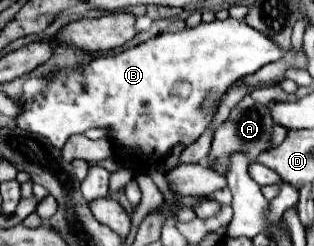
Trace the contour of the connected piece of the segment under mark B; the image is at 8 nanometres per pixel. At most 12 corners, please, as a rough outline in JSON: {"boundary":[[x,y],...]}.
{"boundary":[[232,17],[60,71],[16,117],[62,149],[196,141],[208,91],[282,57]]}

